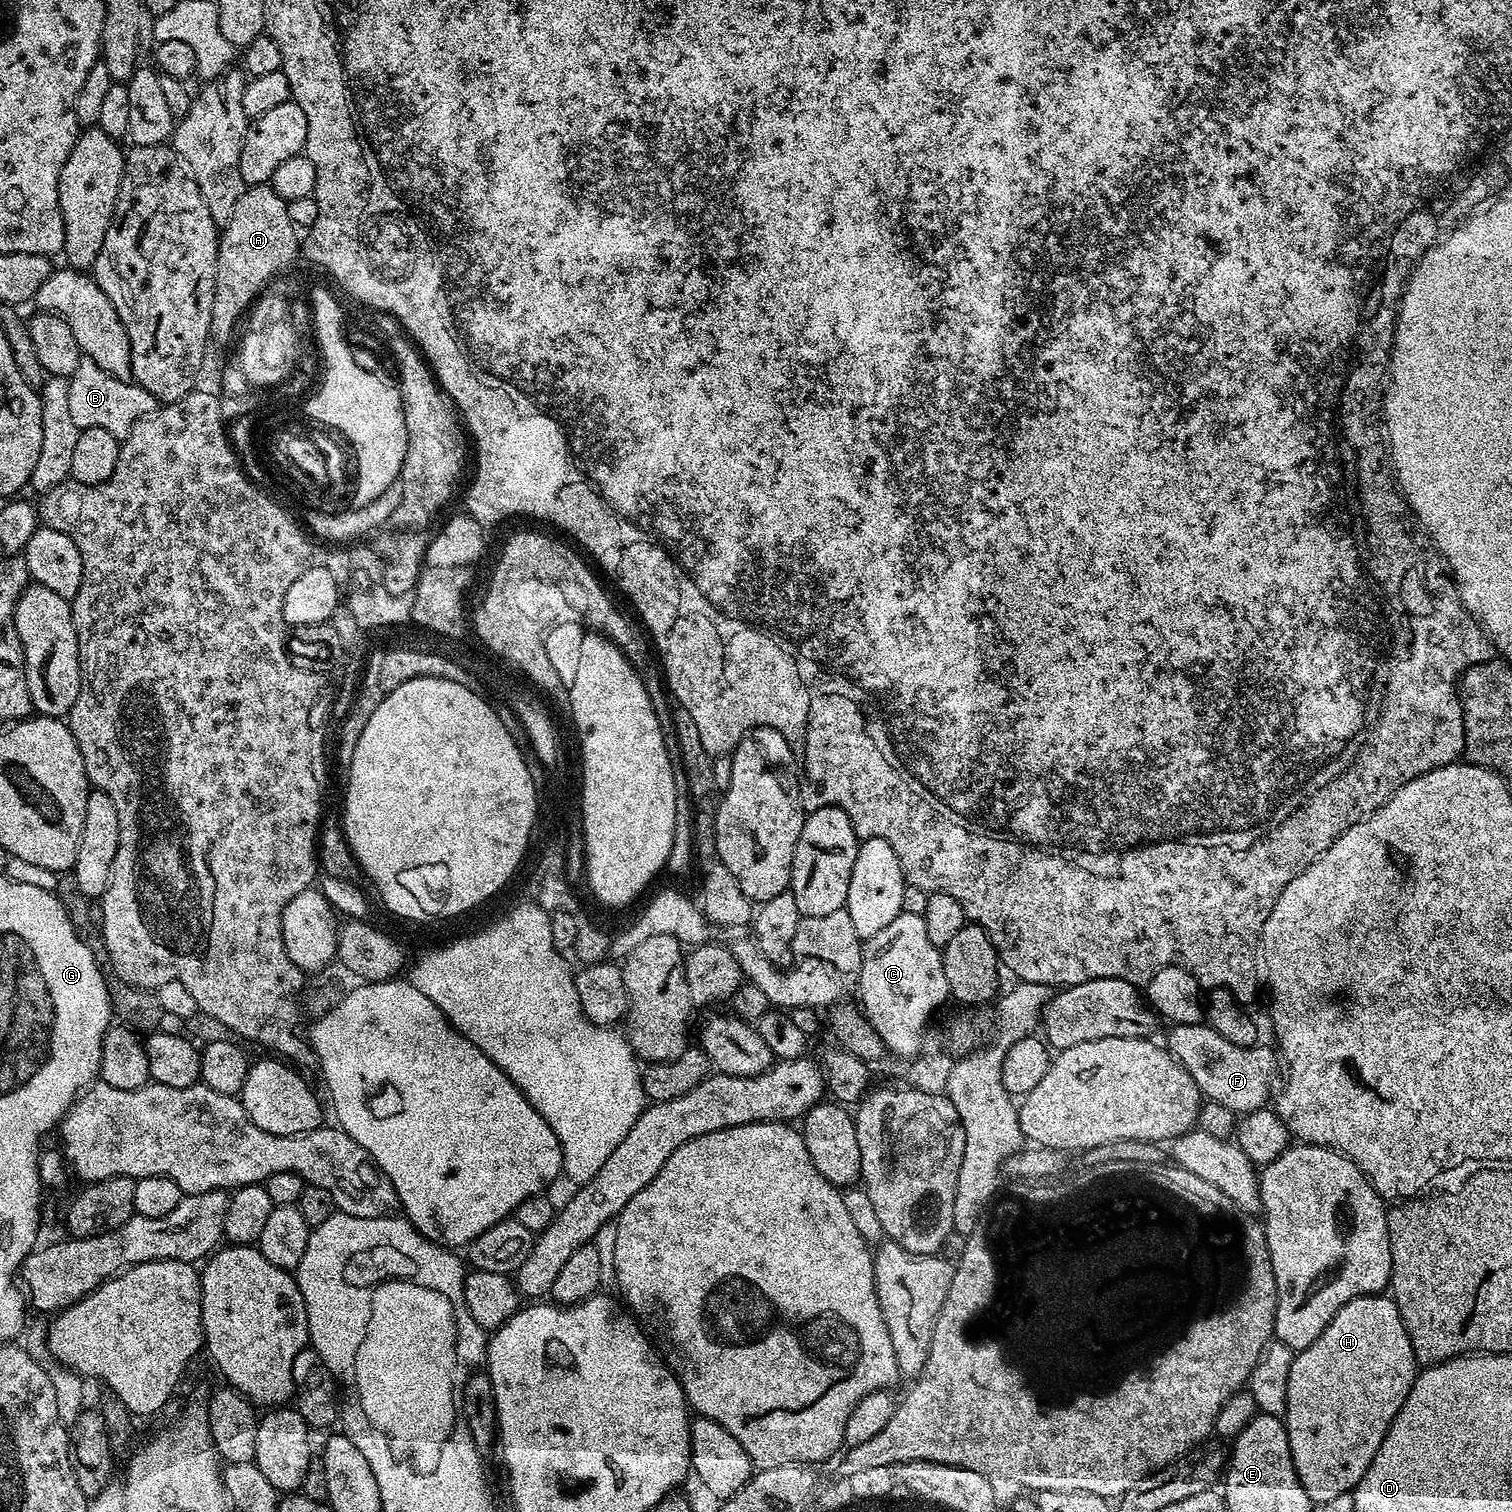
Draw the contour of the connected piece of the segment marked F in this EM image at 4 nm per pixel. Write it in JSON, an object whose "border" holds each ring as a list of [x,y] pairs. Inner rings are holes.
{"border":[[[1207,1023],[1178,1024],[1167,1029],[1166,1047],[1173,1058],[1194,1078],[1201,1097],[1226,1106],[1237,1114],[1265,1107],[1273,1099],[1278,1056],[1263,1046],[1243,1048],[1228,1042]],[[1272,1087],[1273,1092],[1272,1092]],[[1269,1099],[1269,1100],[1268,1100]]]}

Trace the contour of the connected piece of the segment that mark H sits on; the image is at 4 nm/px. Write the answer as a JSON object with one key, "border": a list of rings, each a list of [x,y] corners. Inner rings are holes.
{"border":[[[1388,1294],[1359,1296],[1350,1302],[1346,1302],[1346,1306],[1342,1306],[1340,1313],[1329,1322],[1326,1326],[1326,1330],[1322,1330],[1322,1334],[1319,1338],[1314,1341],[1309,1348],[1301,1348],[1293,1355],[1289,1372],[1288,1392],[1285,1394],[1285,1402],[1287,1404],[1286,1423],[1288,1426],[1288,1437],[1290,1438],[1290,1454],[1294,1462],[1294,1470],[1302,1482],[1306,1494],[1312,1499],[1313,1505],[1322,1506],[1326,1502],[1330,1502],[1330,1498],[1338,1498],[1342,1494],[1352,1492],[1356,1485],[1363,1480],[1366,1470],[1370,1466],[1370,1462],[1374,1462],[1374,1454],[1378,1454],[1378,1446],[1382,1446],[1382,1442],[1386,1438],[1388,1429],[1392,1427],[1398,1410],[1406,1402],[1406,1398],[1410,1394],[1412,1384],[1416,1380],[1417,1375],[1418,1365],[1416,1355],[1410,1346],[1410,1338],[1406,1334],[1406,1326],[1402,1322],[1400,1311],[1398,1310],[1395,1300]]]}

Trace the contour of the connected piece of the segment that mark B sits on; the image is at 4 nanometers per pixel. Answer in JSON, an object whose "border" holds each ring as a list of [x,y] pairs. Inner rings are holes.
{"border":[[[87,358],[81,359],[78,370],[69,379],[69,404],[73,422],[80,430],[101,428],[117,438],[127,436],[139,420],[151,416],[158,408],[158,401],[139,384],[119,380]]]}

